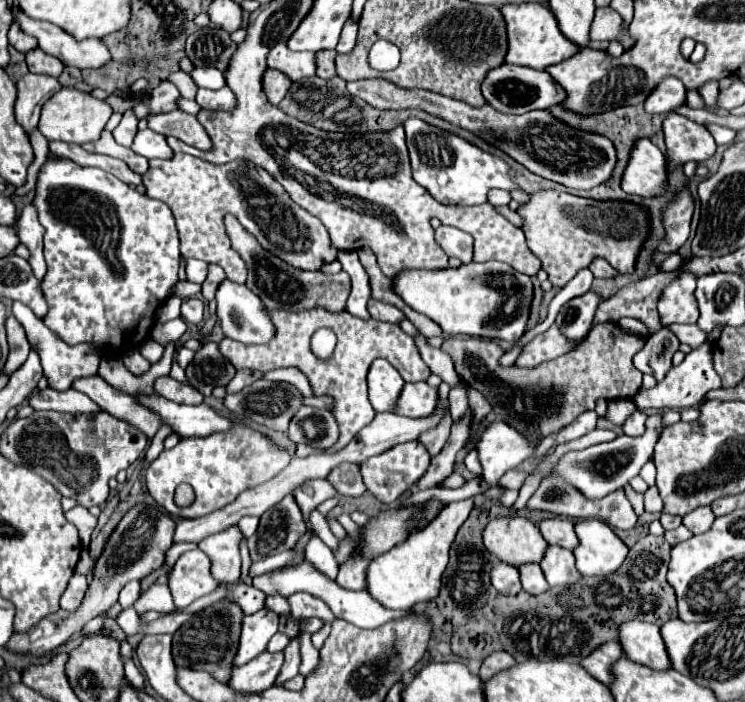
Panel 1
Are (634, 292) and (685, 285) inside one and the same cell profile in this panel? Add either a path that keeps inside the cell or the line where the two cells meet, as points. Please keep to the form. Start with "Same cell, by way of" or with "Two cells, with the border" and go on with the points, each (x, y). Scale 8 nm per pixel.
Two cells, with the border (662, 326), (657, 309), (661, 293), (673, 281), (676, 281), (680, 274)

